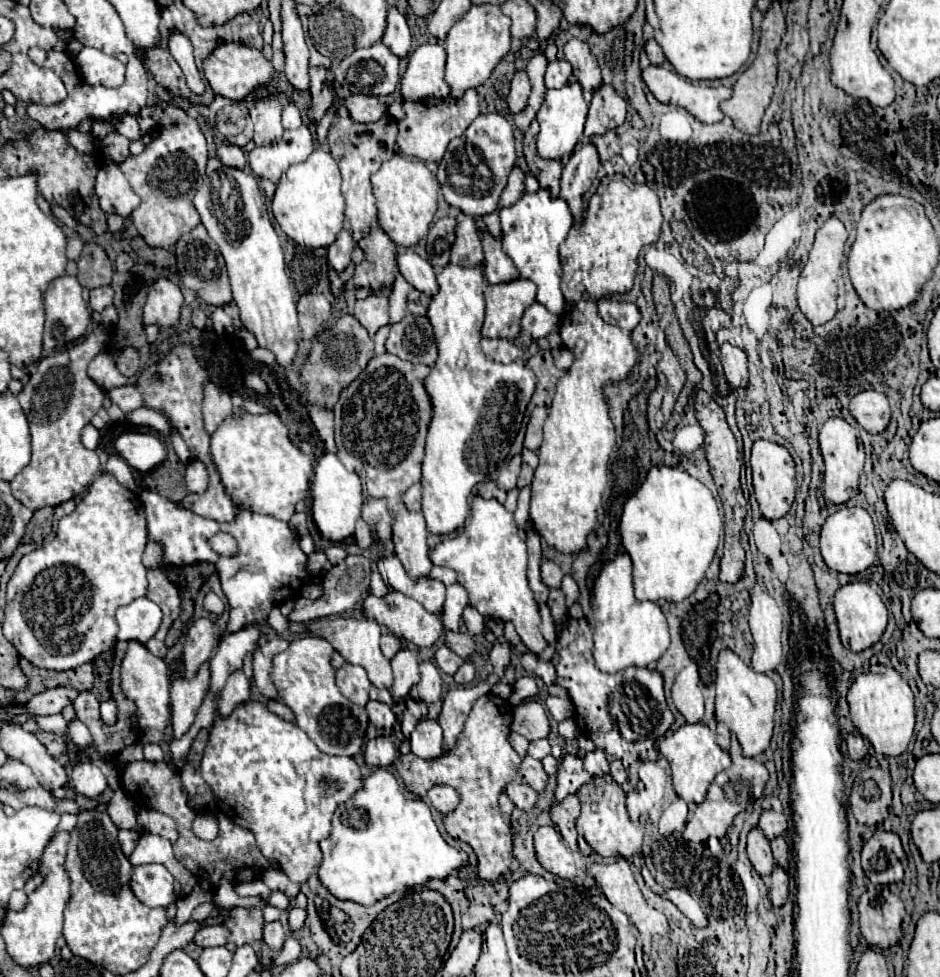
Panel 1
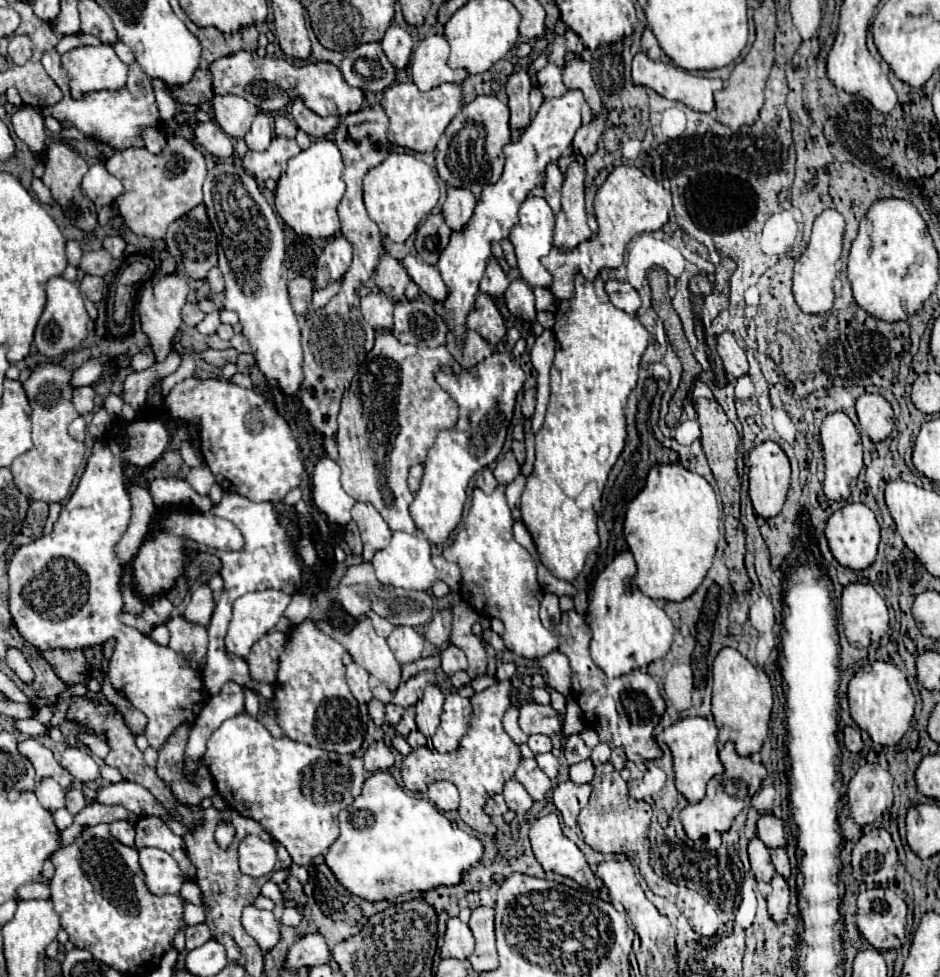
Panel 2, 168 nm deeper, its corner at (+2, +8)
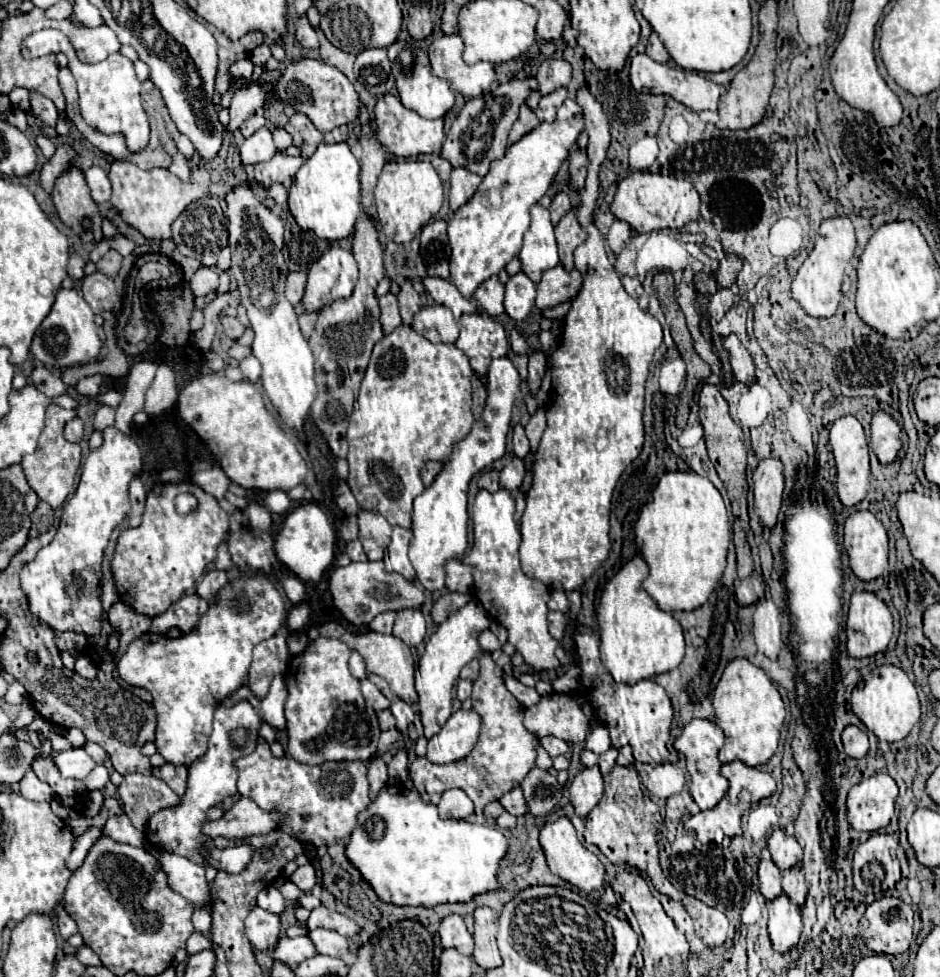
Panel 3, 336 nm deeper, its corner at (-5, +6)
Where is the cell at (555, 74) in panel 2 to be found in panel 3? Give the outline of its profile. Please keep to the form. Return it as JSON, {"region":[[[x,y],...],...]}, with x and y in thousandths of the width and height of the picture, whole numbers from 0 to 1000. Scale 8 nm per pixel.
{"region":[[[595,89],[595,91],[590,91],[588,95],[580,97],[580,99],[573,103],[573,110],[571,110],[571,114],[569,114],[571,120],[573,120],[573,124],[588,124],[593,110],[597,110],[601,101],[603,101],[603,89]]]}

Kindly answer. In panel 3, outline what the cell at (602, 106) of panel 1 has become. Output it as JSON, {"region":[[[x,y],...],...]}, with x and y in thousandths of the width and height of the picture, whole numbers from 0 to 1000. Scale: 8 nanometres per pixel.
{"region":[[[618,153],[618,155],[607,155],[605,159],[605,177],[607,177],[607,189],[612,193],[620,193],[622,189],[622,181],[624,181],[624,169],[627,169],[627,163],[624,163],[624,155]]]}

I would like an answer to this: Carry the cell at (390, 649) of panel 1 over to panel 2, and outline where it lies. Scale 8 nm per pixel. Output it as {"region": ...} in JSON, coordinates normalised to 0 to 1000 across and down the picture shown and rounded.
{"region":[[[394,625],[389,632],[391,632],[391,634],[396,634],[396,638],[398,638],[398,644],[400,644],[400,648],[402,648],[402,650],[406,650],[406,652],[413,652],[413,650],[417,648],[419,640],[417,640],[413,634],[409,634],[409,632],[400,629],[398,625]]]}

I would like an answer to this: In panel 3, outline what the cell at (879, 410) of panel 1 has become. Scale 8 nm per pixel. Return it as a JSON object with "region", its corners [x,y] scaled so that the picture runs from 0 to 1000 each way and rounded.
{"region":[[[937,419],[931,421],[927,429],[927,458],[937,474],[952,472],[959,460],[959,437],[946,423]]]}

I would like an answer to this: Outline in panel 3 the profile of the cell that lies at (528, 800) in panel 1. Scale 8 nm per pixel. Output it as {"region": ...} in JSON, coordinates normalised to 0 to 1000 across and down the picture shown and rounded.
{"region":[[[548,806],[548,808],[544,808],[541,812],[537,812],[533,818],[531,818],[531,822],[537,826],[537,830],[541,830],[544,834],[548,834],[548,836],[559,836],[559,834],[563,834],[563,824],[559,822],[559,814],[556,814],[556,810],[554,810],[554,806]]]}

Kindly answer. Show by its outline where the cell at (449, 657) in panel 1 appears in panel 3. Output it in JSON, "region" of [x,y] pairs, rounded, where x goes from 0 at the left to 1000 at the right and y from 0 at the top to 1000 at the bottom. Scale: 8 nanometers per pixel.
{"region":[[[501,675],[493,685],[490,685],[490,695],[501,695],[505,697],[510,693],[510,677],[507,675]]]}

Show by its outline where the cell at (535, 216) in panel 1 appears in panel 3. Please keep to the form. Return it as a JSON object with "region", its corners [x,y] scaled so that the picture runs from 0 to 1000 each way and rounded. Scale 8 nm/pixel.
{"region":[[[569,208],[563,214],[563,218],[565,218],[565,232],[556,243],[552,265],[556,271],[556,279],[565,288],[573,290],[576,279],[595,269],[595,259],[593,259],[588,230],[584,224],[584,214]]]}

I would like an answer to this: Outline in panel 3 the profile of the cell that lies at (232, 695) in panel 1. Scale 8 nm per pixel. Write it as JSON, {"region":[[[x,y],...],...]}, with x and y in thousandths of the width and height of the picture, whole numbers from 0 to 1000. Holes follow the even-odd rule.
{"region":[[[254,718],[248,722],[233,722],[227,734],[227,748],[222,752],[220,758],[220,771],[214,773],[210,779],[205,779],[201,783],[201,797],[199,797],[199,812],[193,818],[193,822],[188,826],[180,826],[180,828],[171,828],[167,830],[161,838],[159,838],[159,851],[154,853],[154,859],[163,865],[169,867],[171,871],[180,871],[186,875],[195,875],[201,881],[210,883],[212,887],[229,887],[229,889],[237,889],[241,894],[256,894],[265,879],[267,879],[267,867],[241,867],[241,869],[231,869],[224,861],[224,857],[218,857],[214,853],[214,844],[220,840],[218,832],[222,826],[229,826],[233,820],[237,820],[239,816],[248,816],[252,814],[252,789],[248,787],[248,779],[254,773],[265,771],[265,765],[252,765],[248,758],[248,750],[252,746],[263,746],[265,748],[265,760],[269,765],[273,752],[276,752],[276,742],[278,742],[278,734],[271,730],[271,726],[267,724],[265,718]],[[212,869],[220,869],[218,877]]]}

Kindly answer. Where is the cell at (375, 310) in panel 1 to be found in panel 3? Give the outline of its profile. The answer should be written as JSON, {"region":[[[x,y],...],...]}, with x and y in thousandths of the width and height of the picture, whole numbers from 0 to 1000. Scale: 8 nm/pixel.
{"region":[[[412,300],[412,302],[403,304],[403,312],[405,312],[405,333],[407,333],[407,341],[420,339],[427,333],[422,304],[418,300]]]}

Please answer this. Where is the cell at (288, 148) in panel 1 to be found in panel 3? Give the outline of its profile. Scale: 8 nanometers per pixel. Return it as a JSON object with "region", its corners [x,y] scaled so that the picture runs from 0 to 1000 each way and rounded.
{"region":[[[295,155],[290,163],[271,169],[271,183],[282,191],[286,191],[288,187],[301,187],[303,191],[307,191],[320,169],[322,161],[310,161]]]}

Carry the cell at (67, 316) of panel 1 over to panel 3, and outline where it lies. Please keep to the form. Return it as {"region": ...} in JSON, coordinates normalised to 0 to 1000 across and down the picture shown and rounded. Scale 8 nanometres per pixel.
{"region":[[[63,296],[54,320],[46,327],[44,337],[35,345],[33,351],[35,365],[54,376],[78,376],[101,369],[105,357],[107,347],[103,343],[103,333],[99,329],[99,318],[95,310],[90,310],[90,306],[80,296]]]}

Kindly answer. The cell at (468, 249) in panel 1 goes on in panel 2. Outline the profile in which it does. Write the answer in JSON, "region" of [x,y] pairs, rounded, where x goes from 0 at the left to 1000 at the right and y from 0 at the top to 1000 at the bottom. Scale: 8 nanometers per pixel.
{"region":[[[477,191],[477,202],[470,210],[470,220],[474,224],[474,230],[483,236],[491,234],[504,218],[504,210],[506,210],[506,204],[500,193]]]}

